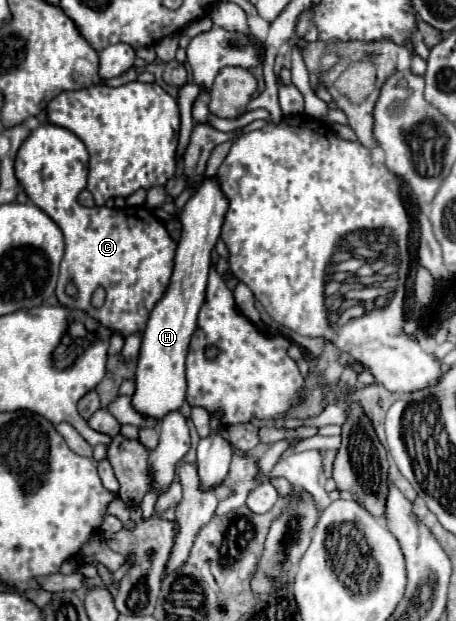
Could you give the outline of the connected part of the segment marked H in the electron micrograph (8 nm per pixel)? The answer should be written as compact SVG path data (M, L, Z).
M216 178L204 180L196 194L186 202L180 212L182 222L182 238L178 242L176 258L174 258L174 274L164 298L156 304L146 324L138 366L136 366L136 390L132 394L132 406L140 416L148 416L152 420L162 420L166 414L180 410L186 400L186 372L184 360L188 352L190 338L196 330L196 316L204 302L204 290L210 268L210 252L220 236L220 226L224 214L228 210L228 202L224 194L220 194L220 186Z

